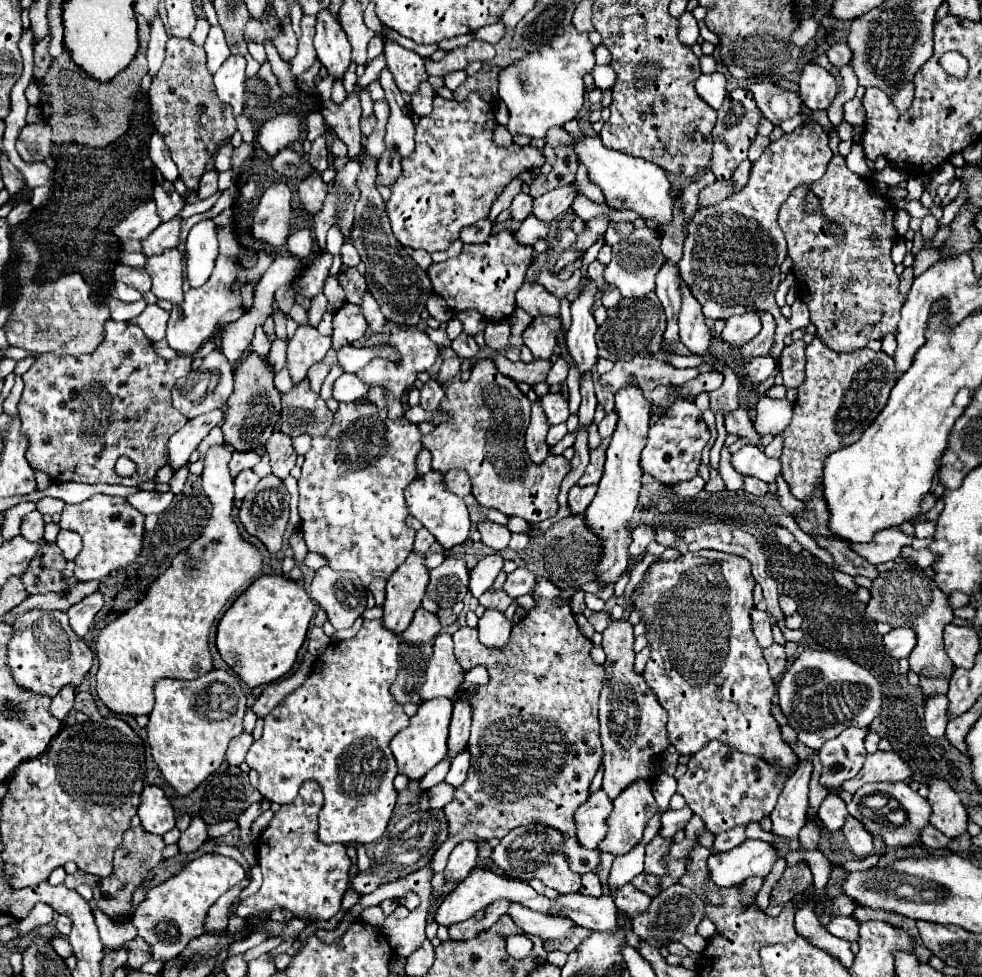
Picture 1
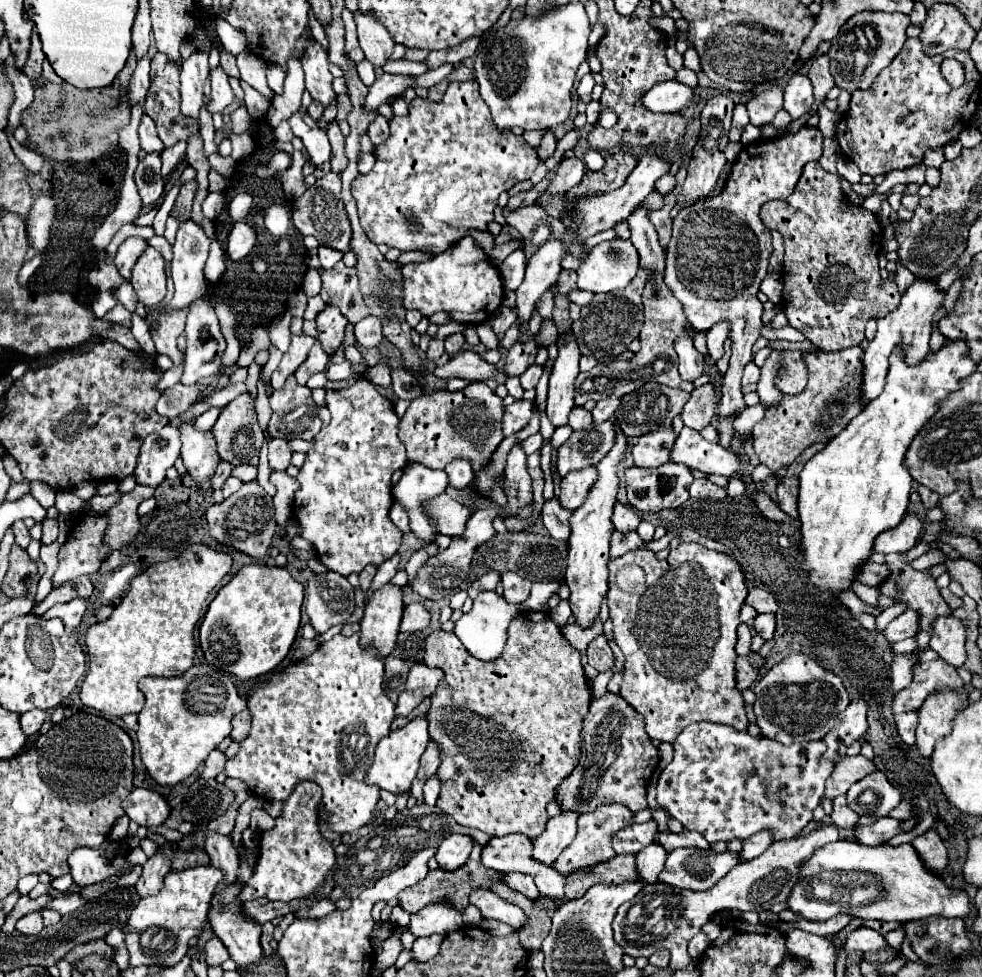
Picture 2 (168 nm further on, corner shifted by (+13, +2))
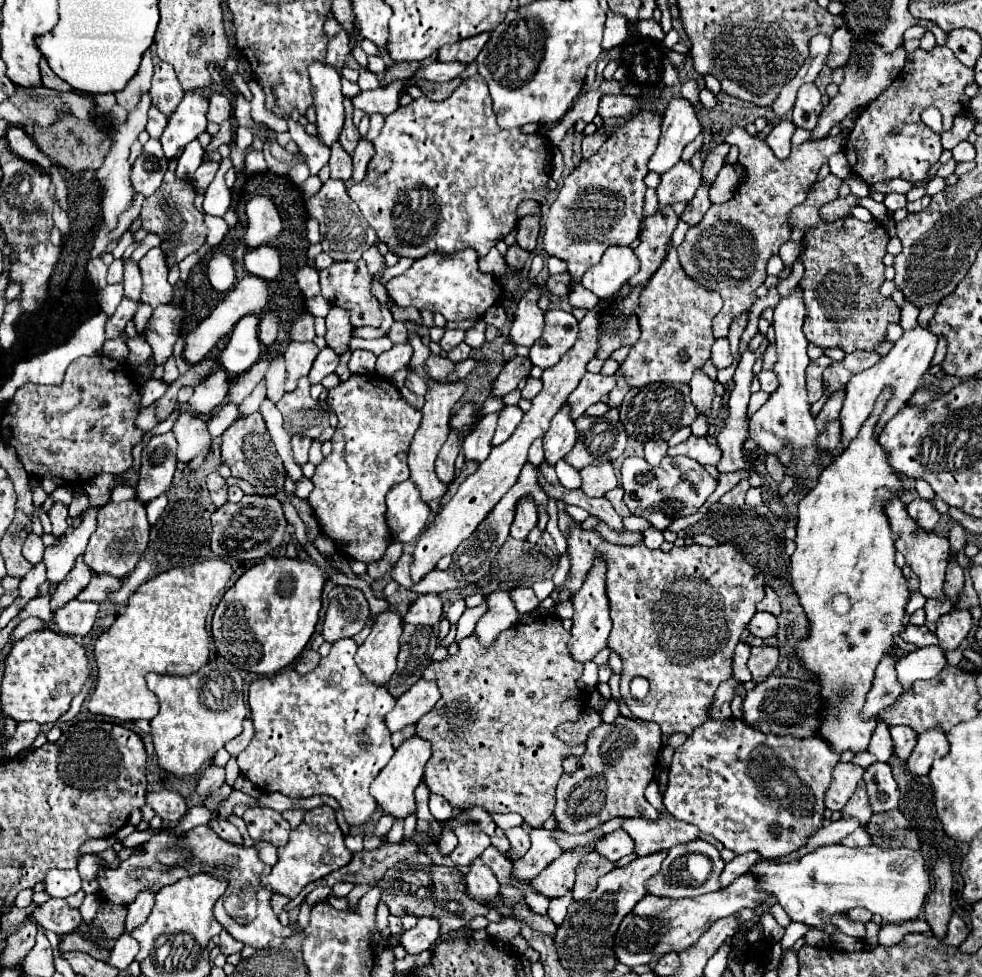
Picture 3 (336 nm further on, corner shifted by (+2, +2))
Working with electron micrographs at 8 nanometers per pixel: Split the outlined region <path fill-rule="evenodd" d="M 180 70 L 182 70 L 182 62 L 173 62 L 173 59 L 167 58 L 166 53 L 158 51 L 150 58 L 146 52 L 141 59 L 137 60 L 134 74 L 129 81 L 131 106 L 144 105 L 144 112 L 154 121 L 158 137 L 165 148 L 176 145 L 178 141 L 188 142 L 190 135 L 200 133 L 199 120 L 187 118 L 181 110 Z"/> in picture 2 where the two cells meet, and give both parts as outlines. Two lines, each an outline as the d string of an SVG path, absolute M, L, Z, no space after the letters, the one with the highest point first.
M158 51L151 58L150 87L143 101L143 107L145 114L154 121L158 137L165 148L176 145L178 141L188 142L190 135L200 133L199 120L187 118L181 110L180 70L182 62L173 62L173 59L167 58L166 53Z
M146 52L141 59L137 60L134 74L129 81L129 98L131 106L143 104L147 91L150 87L151 58Z

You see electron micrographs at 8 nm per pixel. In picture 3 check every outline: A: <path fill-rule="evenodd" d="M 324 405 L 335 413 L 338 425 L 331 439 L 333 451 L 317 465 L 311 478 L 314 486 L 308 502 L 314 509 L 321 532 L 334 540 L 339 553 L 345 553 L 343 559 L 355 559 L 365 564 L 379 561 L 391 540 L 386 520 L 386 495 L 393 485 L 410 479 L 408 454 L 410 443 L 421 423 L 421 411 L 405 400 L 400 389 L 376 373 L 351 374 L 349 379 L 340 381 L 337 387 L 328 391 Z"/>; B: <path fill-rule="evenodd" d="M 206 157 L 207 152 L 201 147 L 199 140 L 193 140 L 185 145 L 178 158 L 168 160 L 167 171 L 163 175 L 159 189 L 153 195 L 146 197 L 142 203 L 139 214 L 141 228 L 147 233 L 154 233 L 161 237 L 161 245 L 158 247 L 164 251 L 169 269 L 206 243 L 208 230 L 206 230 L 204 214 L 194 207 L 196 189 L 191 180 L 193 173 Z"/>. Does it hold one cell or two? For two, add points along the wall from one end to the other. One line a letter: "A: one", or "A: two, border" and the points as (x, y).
A: one
B: two, border (177, 158), (175, 173), (179, 177), (188, 177), (190, 179)

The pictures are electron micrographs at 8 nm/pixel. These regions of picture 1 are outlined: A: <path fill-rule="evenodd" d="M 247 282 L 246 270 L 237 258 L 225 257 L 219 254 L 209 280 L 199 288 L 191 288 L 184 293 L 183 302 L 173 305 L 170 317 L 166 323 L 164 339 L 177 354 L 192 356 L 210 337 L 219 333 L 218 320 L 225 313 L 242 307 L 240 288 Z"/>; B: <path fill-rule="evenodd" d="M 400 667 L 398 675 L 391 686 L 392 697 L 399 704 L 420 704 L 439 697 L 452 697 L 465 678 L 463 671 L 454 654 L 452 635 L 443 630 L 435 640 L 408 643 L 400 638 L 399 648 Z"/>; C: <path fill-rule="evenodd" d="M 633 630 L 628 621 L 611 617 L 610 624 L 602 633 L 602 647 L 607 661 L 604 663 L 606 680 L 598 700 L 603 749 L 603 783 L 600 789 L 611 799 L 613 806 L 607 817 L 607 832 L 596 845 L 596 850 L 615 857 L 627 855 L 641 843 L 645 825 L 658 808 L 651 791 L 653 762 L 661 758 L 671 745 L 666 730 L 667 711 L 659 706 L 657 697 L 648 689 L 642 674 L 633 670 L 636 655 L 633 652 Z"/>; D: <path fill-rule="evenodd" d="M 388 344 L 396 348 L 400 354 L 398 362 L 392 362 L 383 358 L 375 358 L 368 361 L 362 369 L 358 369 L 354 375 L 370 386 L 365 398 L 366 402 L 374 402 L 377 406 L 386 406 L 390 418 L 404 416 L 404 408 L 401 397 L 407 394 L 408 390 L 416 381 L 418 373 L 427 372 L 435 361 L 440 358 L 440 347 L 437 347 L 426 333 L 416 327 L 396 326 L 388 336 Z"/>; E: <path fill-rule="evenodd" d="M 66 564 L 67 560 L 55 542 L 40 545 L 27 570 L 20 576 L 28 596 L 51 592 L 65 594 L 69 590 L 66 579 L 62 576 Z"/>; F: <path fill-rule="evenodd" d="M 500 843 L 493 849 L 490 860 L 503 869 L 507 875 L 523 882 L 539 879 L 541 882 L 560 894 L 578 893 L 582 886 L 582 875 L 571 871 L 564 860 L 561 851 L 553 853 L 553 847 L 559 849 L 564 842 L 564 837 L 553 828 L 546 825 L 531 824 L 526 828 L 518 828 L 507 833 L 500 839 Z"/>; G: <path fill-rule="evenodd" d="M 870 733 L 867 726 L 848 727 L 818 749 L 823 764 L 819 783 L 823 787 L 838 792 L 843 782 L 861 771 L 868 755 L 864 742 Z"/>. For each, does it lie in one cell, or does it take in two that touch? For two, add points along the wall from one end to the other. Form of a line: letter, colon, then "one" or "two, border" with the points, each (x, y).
A: one
B: two, border (434, 640), (431, 656), (423, 673), (423, 683), (418, 692), (421, 701)
C: two, border (651, 781), (639, 779), (625, 788), (611, 801)
D: one
E: one
F: one
G: one

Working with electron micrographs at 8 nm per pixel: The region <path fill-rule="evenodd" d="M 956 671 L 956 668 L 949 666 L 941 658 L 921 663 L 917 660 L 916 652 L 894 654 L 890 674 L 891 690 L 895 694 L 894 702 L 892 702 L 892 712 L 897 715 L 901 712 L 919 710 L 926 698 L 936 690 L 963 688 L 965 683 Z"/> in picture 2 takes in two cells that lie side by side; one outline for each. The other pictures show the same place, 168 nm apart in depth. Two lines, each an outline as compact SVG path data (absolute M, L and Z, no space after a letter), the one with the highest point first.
M916 652L894 654L890 674L891 690L894 694L910 686L914 665L918 663Z
M941 658L914 665L910 686L895 694L892 712L897 715L919 710L926 698L936 690L963 688L965 683L956 671L956 668L949 666Z

